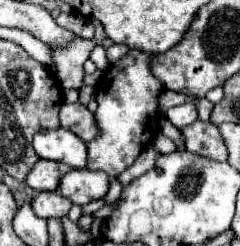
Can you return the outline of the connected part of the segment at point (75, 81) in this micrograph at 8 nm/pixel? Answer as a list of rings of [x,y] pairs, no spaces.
[[[75,37],[63,49],[51,49],[57,79],[65,89],[79,89],[83,85],[83,63],[89,59],[89,53],[95,47],[95,39]]]

